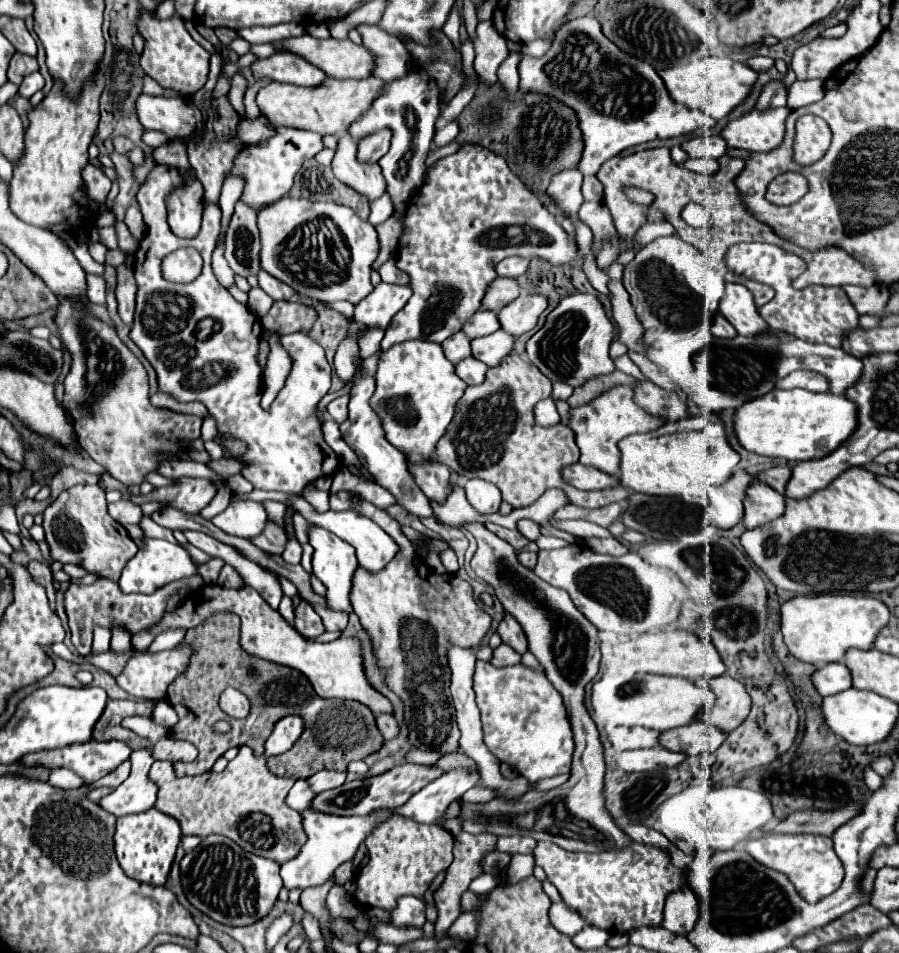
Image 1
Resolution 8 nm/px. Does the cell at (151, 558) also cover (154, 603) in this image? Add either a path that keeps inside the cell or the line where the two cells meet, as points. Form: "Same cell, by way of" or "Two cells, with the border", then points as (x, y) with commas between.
Two cells, with the border (117, 582), (120, 591), (125, 594), (141, 593), (149, 595), (169, 582), (190, 578), (198, 573)

